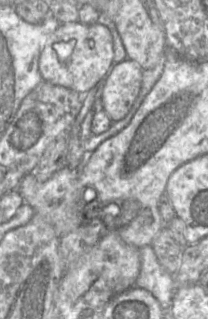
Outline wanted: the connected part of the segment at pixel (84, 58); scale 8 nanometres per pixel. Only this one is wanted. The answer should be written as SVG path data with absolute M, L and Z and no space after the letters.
M98 22L61 23L45 39L38 67L43 81L85 94L100 81L104 81L114 64L113 56L113 39L107 26Z

